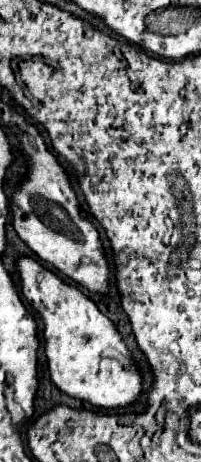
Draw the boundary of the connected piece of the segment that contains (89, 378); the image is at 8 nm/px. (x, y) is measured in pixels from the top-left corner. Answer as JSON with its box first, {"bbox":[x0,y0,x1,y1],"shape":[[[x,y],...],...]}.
{"bbox":[16,257,142,409],"shape":[[[20,257],[16,267],[22,279],[24,297],[44,321],[44,349],[54,385],[62,393],[100,409],[118,409],[138,403],[142,393],[142,375],[114,323],[104,317],[94,301],[80,289],[66,285],[38,261]]]}

